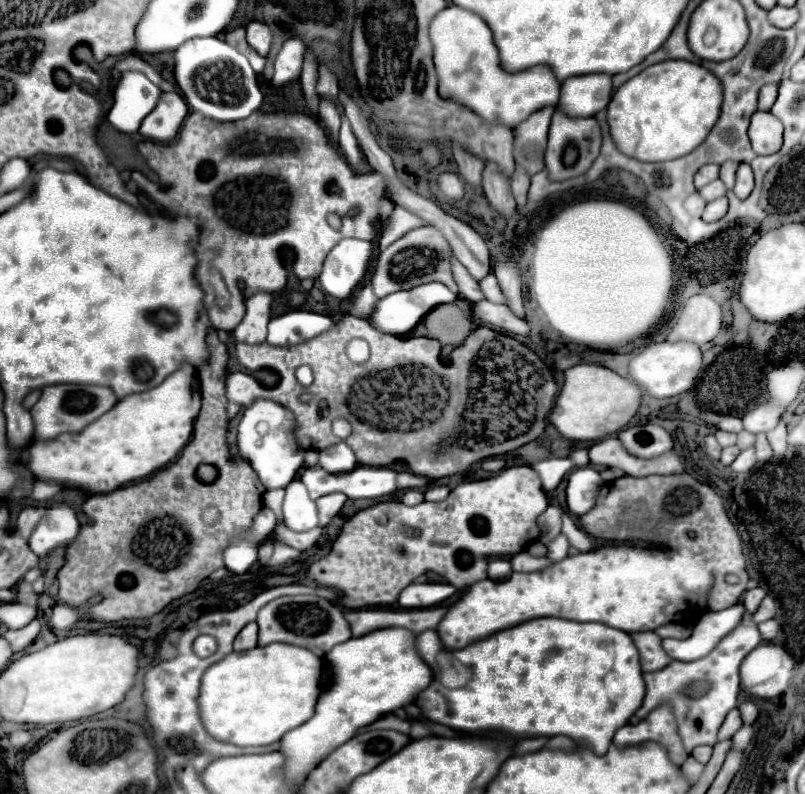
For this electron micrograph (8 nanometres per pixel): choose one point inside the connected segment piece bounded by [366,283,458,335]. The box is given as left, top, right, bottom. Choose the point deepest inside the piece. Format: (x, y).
(397, 314)

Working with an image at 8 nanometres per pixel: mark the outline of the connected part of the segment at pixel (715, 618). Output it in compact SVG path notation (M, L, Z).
M740 603L718 613L706 613L688 639L662 639L662 649L676 661L696 661L706 657L714 645L742 621L744 607Z

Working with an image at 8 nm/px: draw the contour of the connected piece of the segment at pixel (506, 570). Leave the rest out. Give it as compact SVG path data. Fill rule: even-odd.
M492 559L488 565L488 577L490 579L506 579L510 577L512 567L508 563L508 559Z

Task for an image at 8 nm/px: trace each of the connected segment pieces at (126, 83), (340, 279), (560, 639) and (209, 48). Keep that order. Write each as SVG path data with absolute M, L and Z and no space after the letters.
M124 71L114 87L114 103L106 119L120 133L136 133L142 119L156 107L160 89L140 71Z
M342 239L324 259L318 283L322 291L336 299L348 299L364 279L372 257L372 243L362 239Z
M554 617L524 621L522 625L494 633L462 651L456 651L458 661L472 671L470 681L458 689L446 689L438 681L438 653L447 651L436 648L434 652L439 641L436 629L416 636L416 651L432 668L433 679L424 691L416 695L414 705L434 723L470 735L496 733L516 739L566 735L588 745L596 755L604 755L610 749L612 737L618 749L652 741L668 749L670 761L676 767L680 767L688 757L668 705L654 709L636 725L626 725L642 705L644 681L638 651L630 635L620 629L604 623L580 623Z
M196 37L182 43L174 51L174 79L184 93L190 111L202 113L214 121L246 119L264 99L248 59L218 37Z

